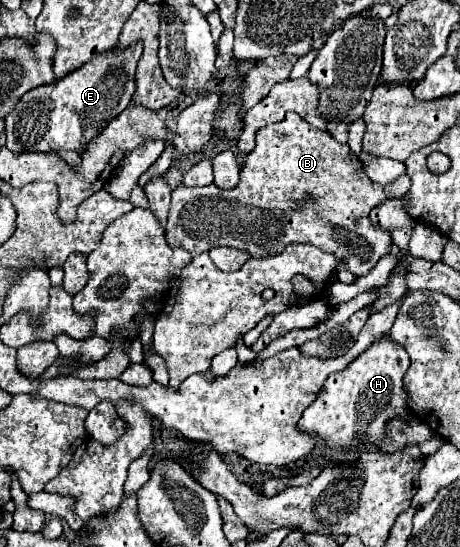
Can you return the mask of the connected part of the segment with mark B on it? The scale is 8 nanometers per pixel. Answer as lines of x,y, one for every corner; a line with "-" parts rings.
291,112
285,120
269,124
257,132
257,146
245,156
245,168
241,170
241,182
237,188
219,190
209,184
203,188
179,186
173,190
165,236
171,248
183,248
191,256
209,252
217,246
245,250
253,258
275,256
293,242
309,242
335,254
337,262
345,258
355,276
367,276
377,260
391,248
391,234
369,220
369,212
383,204
383,198
383,186
367,180
367,174
347,144
335,142
331,134
317,130

